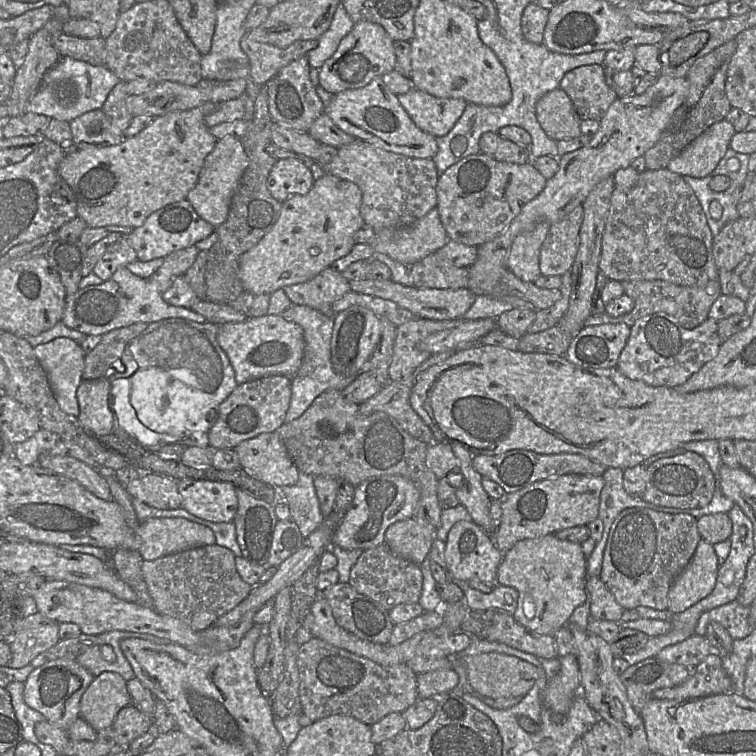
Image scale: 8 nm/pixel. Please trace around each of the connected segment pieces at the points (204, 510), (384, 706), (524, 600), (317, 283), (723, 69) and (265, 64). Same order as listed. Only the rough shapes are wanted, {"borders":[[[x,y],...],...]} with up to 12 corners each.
{"borders":[[[182,479],[182,507],[214,523],[233,522],[237,488]],[[316,637],[300,645],[301,714],[372,726],[419,699],[406,664]],[[554,534],[504,553],[515,621],[554,635],[586,602],[581,544]],[[331,266],[283,289],[293,304],[333,318],[332,303],[351,291]],[[732,39],[696,60],[688,95],[657,143],[646,170],[672,159],[732,108],[726,74]],[[247,31],[241,48],[250,77],[265,86],[283,67],[307,55],[318,39],[288,47],[256,42]]]}

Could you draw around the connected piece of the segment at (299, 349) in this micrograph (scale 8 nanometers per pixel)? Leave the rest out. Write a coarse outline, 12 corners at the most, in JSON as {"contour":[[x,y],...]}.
{"contour":[[279,314],[220,324],[238,384],[293,377],[302,327]]}

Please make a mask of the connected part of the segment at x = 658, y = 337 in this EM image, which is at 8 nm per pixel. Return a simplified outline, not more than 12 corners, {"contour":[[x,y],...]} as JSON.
{"contour":[[666,313],[638,319],[616,367],[675,388],[718,354],[710,317],[689,330]]}

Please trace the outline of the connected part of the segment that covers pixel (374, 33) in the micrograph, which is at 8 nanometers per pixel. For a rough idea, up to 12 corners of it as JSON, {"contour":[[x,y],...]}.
{"contour":[[358,21],[319,69],[333,95],[394,70],[394,40]]}

